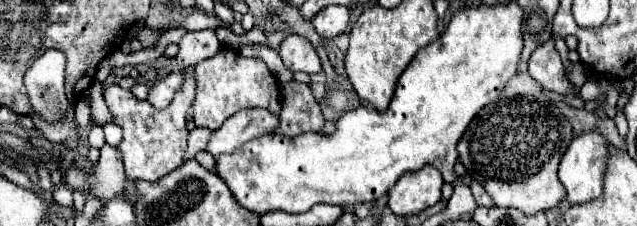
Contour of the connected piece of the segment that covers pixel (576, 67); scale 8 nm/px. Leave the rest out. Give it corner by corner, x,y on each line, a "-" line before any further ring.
572,64
570,67
570,73
567,75
569,81
576,87
581,88
581,86
587,80
584,72
584,68
581,64

